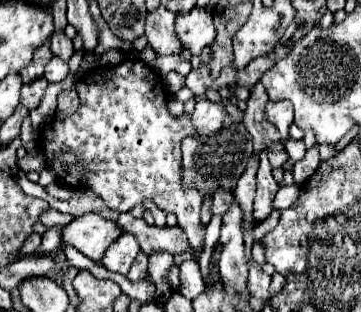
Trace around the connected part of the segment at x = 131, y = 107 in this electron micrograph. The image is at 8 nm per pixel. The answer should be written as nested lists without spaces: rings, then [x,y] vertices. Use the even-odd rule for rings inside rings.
[[[127,60],[119,66],[99,66],[87,72],[77,84],[75,90],[79,94],[79,108],[71,116],[55,116],[49,124],[41,128],[39,148],[45,154],[45,168],[55,172],[61,184],[70,187],[85,186],[99,196],[107,208],[117,212],[129,212],[139,202],[153,200],[157,208],[165,214],[175,214],[179,226],[189,238],[191,248],[201,248],[205,230],[199,222],[201,194],[197,190],[185,190],[181,184],[183,178],[183,158],[181,158],[181,142],[187,136],[195,136],[195,128],[191,124],[189,114],[181,114],[179,118],[171,116],[167,102],[169,94],[165,90],[165,82],[161,74],[141,60]]]

